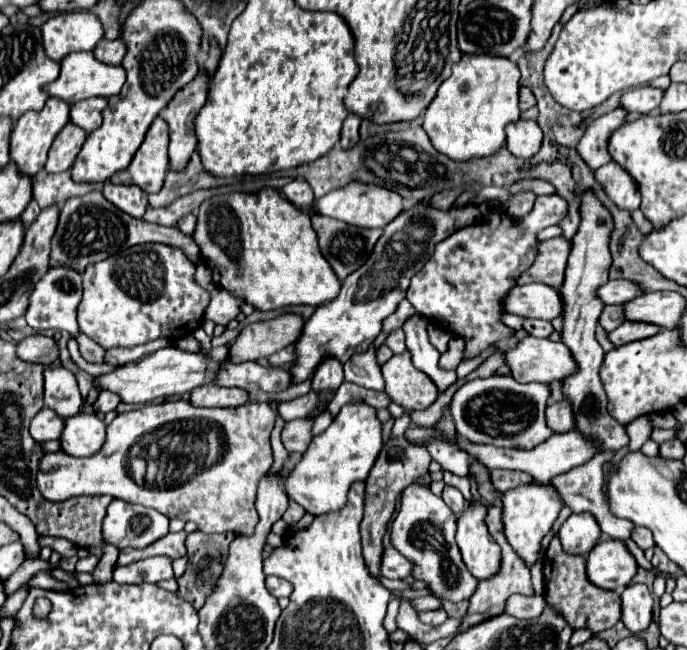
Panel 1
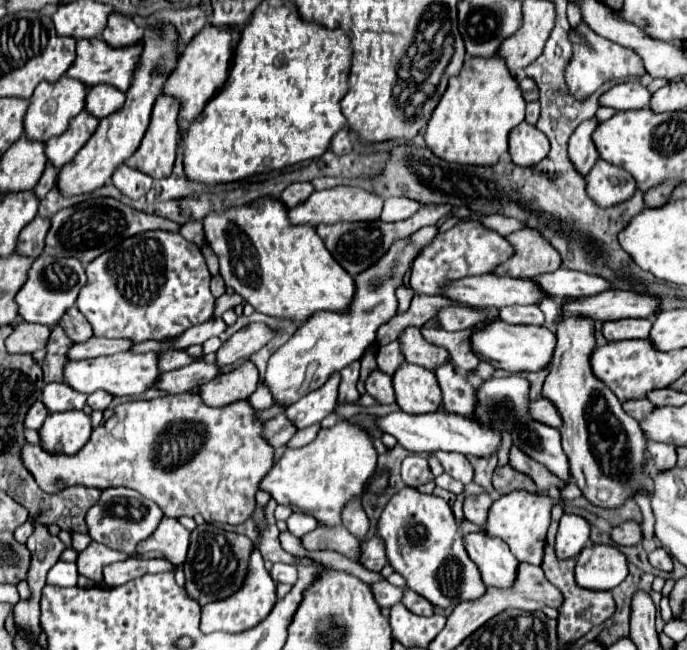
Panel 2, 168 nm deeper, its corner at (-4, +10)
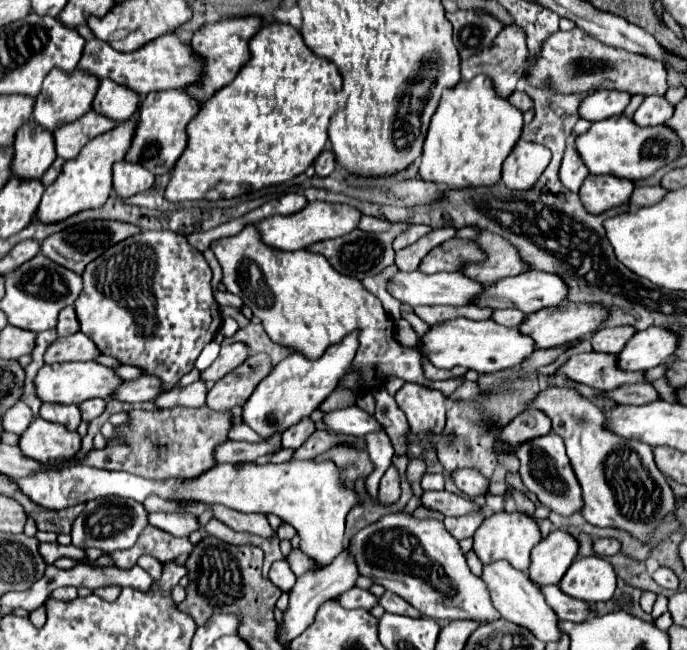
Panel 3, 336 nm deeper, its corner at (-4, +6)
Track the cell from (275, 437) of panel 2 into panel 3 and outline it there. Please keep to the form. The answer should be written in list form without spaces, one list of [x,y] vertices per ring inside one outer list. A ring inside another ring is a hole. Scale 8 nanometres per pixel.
[[[275,434],[269,440],[263,440],[259,444],[225,440],[225,444],[219,444],[215,448],[215,460],[217,462],[231,462],[231,464],[237,464],[237,462],[255,462],[259,456],[273,454],[279,448],[281,448],[281,436],[279,434]]]

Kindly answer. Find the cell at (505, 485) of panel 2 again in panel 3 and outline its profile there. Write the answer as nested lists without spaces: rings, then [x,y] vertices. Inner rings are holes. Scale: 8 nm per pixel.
[[[513,490],[513,492],[507,496],[505,510],[507,510],[507,512],[521,512],[521,514],[533,516],[533,512],[535,512],[535,504],[533,504],[523,492]]]

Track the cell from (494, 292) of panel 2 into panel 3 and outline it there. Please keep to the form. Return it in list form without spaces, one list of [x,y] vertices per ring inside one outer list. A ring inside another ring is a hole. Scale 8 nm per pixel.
[[[397,270],[391,280],[387,282],[387,292],[397,298],[401,304],[407,304],[411,308],[427,304],[427,306],[437,306],[437,304],[449,304],[449,306],[465,306],[469,304],[479,292],[483,290],[481,284],[477,284],[475,280],[467,280],[463,274],[459,272],[439,272],[439,274],[431,274],[425,276],[419,270],[413,272],[401,272]]]

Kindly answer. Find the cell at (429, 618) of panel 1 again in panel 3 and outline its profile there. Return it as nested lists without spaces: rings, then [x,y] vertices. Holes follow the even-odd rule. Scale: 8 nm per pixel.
[[[385,592],[385,594],[379,598],[379,604],[385,608],[385,612],[401,614],[401,616],[411,616],[411,618],[421,618],[421,612],[417,612],[417,608],[413,608],[411,604],[407,604],[407,602],[405,602],[401,596],[397,596],[397,594]]]

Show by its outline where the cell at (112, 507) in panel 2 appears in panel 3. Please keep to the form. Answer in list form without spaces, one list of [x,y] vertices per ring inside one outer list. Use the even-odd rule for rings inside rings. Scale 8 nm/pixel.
[[[99,498],[87,502],[83,512],[73,522],[71,544],[79,548],[99,548],[101,552],[111,554],[115,550],[131,548],[145,526],[147,526],[147,510],[143,508],[143,504],[123,498],[105,498],[105,500]]]

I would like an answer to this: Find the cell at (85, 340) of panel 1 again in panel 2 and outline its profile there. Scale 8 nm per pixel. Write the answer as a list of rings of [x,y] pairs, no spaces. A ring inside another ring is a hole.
[[[75,306],[65,312],[65,316],[59,320],[59,326],[67,332],[67,336],[73,342],[83,342],[83,340],[89,340],[93,336],[91,324],[85,320],[85,316]]]

